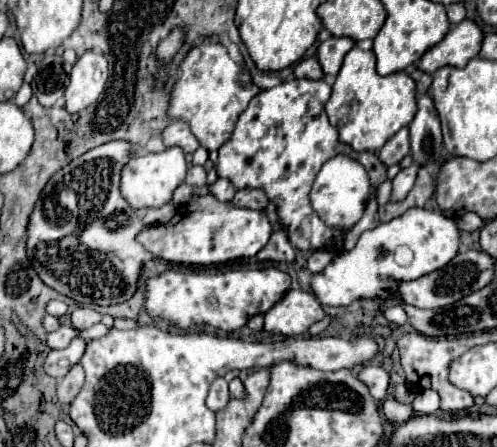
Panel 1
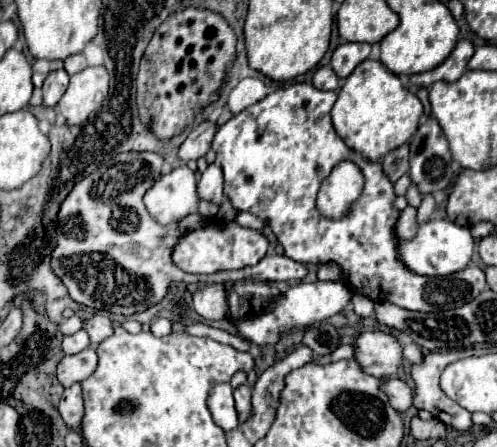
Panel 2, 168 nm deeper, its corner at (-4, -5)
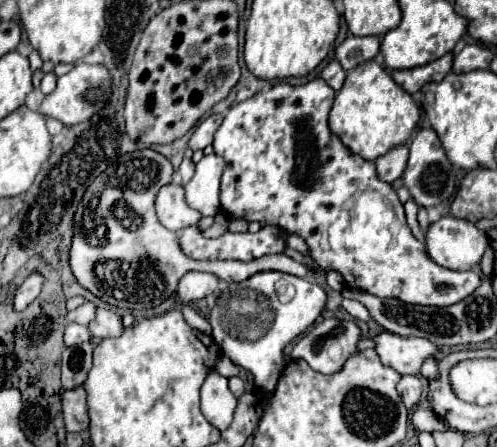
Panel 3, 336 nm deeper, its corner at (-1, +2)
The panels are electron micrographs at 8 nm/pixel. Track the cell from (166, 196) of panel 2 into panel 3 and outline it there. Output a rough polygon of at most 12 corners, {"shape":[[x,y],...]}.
{"shape":[[163,186],[155,200],[165,228],[197,226],[201,212],[185,202],[183,186]]}

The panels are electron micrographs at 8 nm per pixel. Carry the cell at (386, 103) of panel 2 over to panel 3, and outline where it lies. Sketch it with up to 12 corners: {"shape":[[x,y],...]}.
{"shape":[[375,60],[347,74],[329,128],[375,160],[420,116]]}

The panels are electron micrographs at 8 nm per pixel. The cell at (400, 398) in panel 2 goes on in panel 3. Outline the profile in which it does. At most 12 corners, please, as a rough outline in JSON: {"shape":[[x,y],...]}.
{"shape":[[403,376],[399,390],[405,406],[413,408],[423,394],[417,376]]}

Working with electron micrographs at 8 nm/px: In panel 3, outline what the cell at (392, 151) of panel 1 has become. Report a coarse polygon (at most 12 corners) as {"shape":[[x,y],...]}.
{"shape":[[397,146],[375,160],[383,182],[401,178],[409,150]]}

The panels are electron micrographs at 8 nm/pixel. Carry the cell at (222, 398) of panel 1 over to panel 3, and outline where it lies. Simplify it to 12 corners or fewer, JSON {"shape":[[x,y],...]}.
{"shape":[[209,372],[201,412],[217,430],[229,428],[237,398],[227,378]]}

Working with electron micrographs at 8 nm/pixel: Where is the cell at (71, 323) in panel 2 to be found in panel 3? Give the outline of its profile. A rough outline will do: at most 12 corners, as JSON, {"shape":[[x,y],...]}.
{"shape":[[85,302],[67,314],[67,322],[89,324],[97,306]]}

